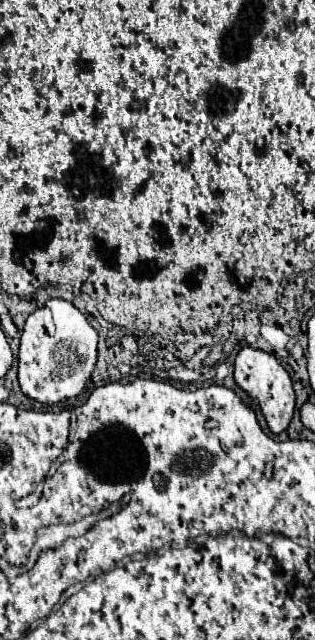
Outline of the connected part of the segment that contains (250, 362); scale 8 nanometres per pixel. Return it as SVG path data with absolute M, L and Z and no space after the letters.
M250 346L242 348L236 356L236 362L234 362L234 380L250 398L254 398L258 402L258 406L266 418L266 424L270 426L270 430L274 434L280 434L288 428L292 414L294 414L292 380L272 354L262 352L262 350L254 350Z

